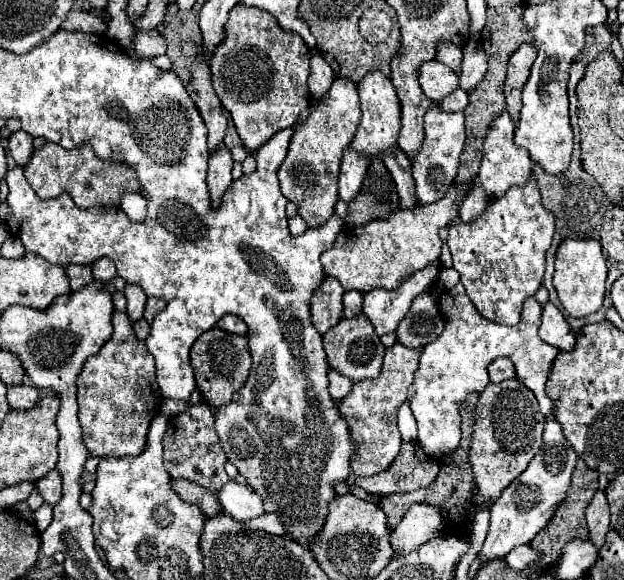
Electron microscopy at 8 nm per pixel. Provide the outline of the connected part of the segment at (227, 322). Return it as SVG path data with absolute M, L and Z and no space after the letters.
M225 315L223 319L219 319L217 327L223 331L229 331L229 333L235 333L235 335L247 335L247 325L243 323L243 319L239 319L235 315Z

